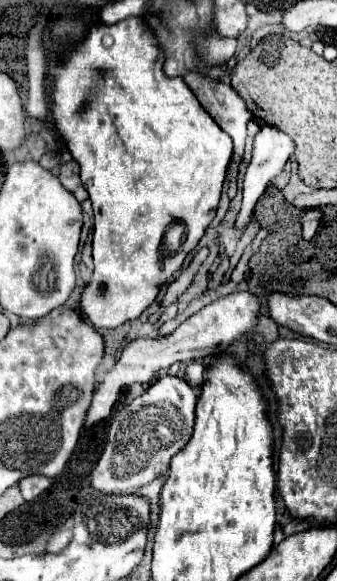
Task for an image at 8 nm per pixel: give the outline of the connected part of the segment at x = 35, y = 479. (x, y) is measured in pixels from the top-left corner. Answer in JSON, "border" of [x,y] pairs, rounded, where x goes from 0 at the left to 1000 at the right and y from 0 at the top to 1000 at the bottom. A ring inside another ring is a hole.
{"border":[[[101,816],[101,819],[77,819],[59,826],[59,847],[71,854],[77,864],[95,864],[101,857],[113,857],[125,847],[136,847],[154,836],[154,823],[125,819],[125,816]]]}

